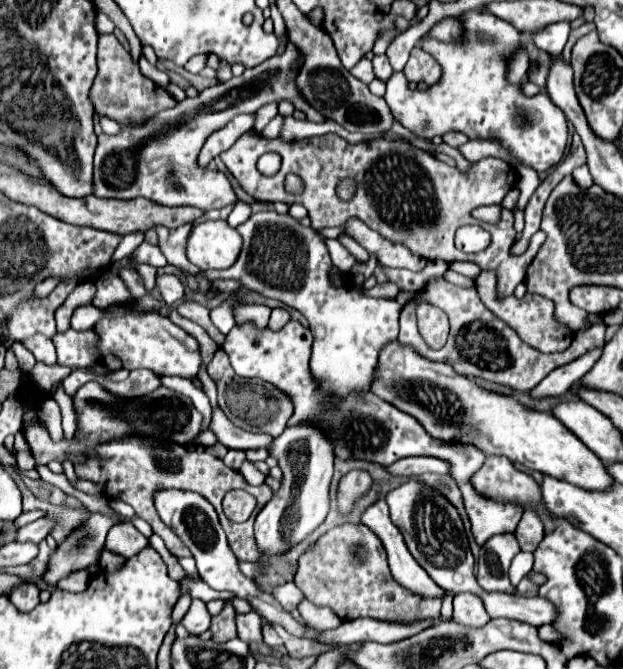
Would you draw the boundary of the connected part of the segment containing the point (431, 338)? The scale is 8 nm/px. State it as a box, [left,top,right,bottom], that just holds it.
[417,302,449,348]

